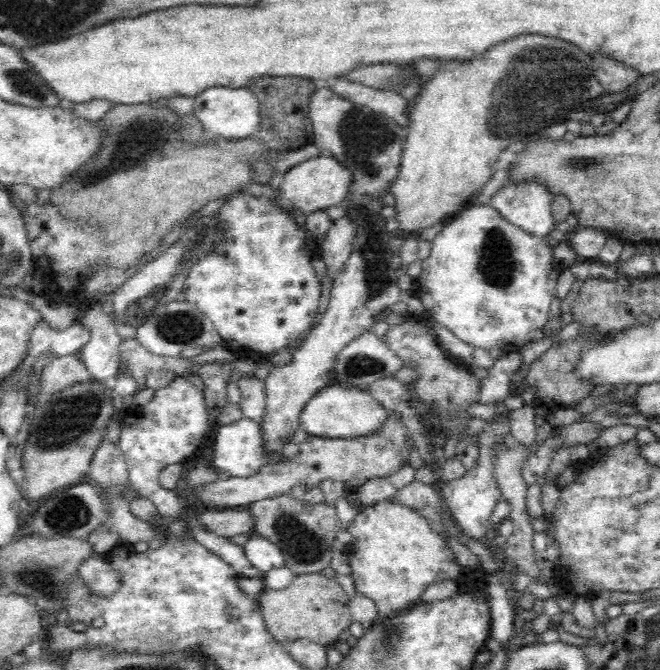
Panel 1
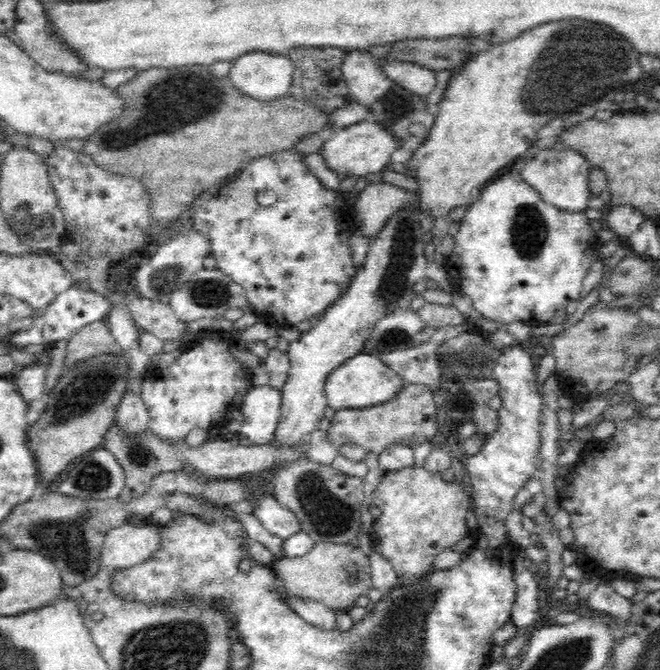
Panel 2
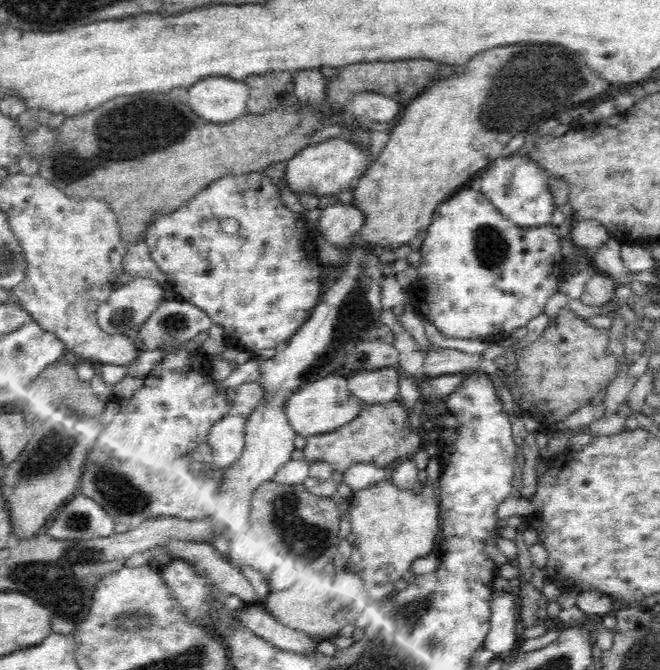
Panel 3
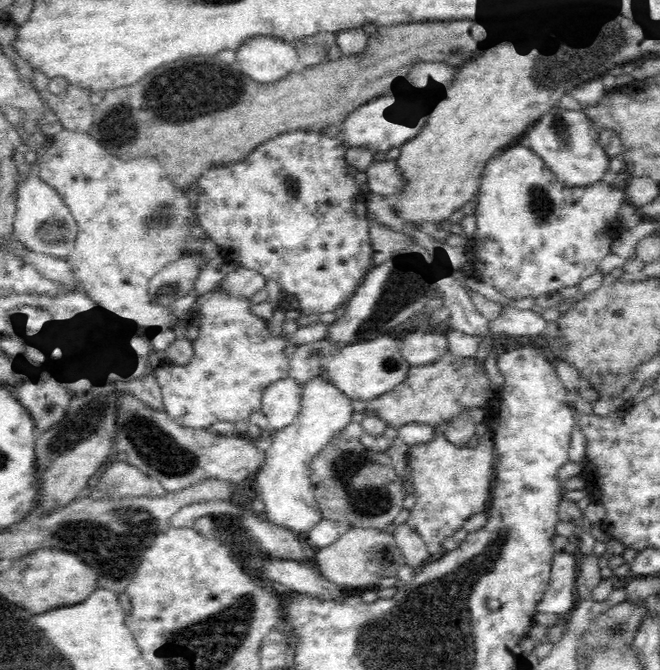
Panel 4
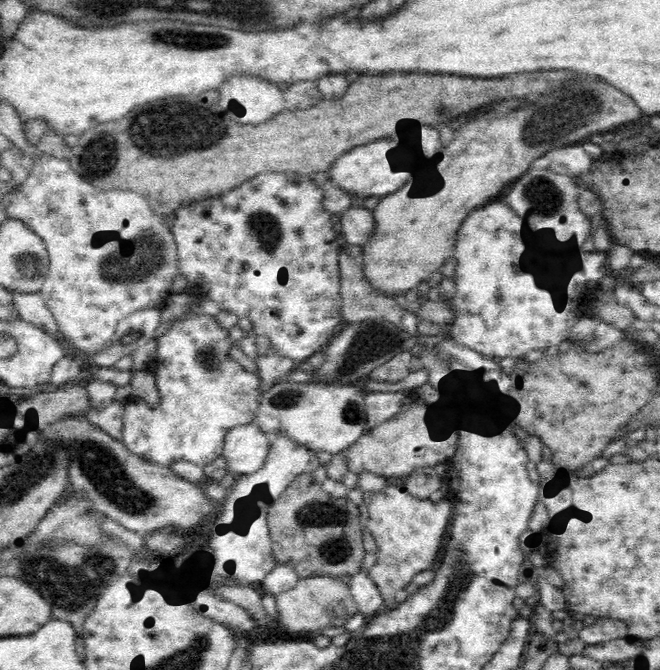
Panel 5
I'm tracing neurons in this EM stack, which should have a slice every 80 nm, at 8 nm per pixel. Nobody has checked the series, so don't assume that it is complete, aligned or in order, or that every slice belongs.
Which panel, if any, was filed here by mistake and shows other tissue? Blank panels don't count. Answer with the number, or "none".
none

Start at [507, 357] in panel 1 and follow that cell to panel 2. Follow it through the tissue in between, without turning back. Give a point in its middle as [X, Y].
[420, 651]

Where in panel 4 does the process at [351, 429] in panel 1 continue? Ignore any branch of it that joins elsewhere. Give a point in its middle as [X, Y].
[364, 372]

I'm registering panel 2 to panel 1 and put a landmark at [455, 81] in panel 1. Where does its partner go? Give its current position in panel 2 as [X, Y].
[492, 56]

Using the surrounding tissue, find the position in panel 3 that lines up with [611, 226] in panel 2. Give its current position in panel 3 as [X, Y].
[572, 243]

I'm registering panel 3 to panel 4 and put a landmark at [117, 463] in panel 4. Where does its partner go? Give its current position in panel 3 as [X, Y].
[75, 504]

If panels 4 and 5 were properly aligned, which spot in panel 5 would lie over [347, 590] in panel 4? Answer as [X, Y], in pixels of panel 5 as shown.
[299, 639]

